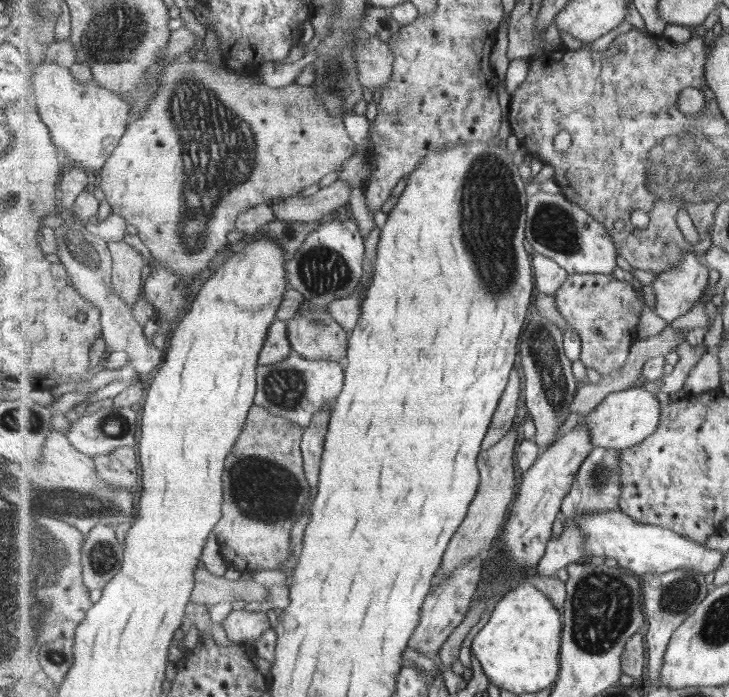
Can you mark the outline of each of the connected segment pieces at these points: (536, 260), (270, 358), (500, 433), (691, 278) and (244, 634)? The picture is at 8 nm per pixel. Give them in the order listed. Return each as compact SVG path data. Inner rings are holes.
M533 254L533 266L535 267L535 288L537 293L557 295L561 285L569 278L569 272L559 266L555 260L543 256L543 254Z
M277 318L271 324L265 346L260 354L259 364L261 366L277 364L277 362L283 362L286 358L290 358L293 350L287 331L288 324L286 321Z
M513 369L509 384L503 393L502 400L485 437L482 450L487 451L495 447L511 431L511 426L517 418L517 402L519 402L519 396L521 396L521 384L523 383L519 378L519 372Z
M696 253L684 255L684 259L671 270L656 274L652 286L656 294L655 312L668 323L687 314L693 302L710 284L711 268L702 264Z
M233 608L222 621L222 626L231 642L251 645L266 630L274 625L272 613L247 611Z

